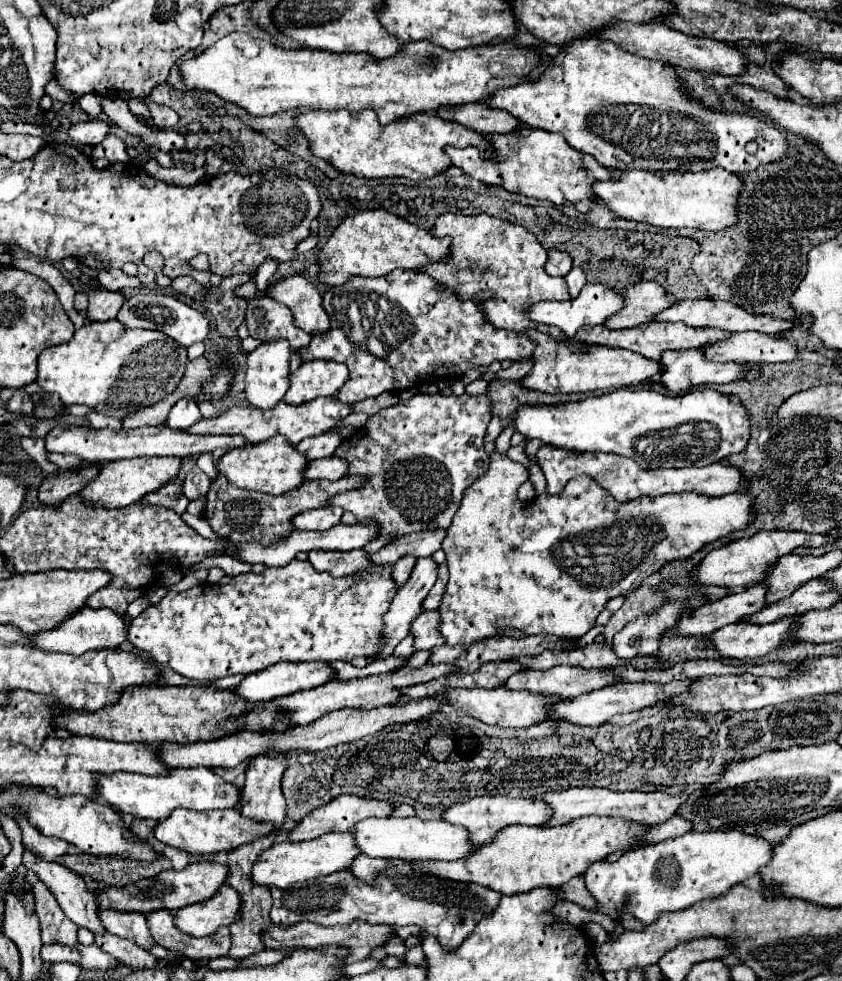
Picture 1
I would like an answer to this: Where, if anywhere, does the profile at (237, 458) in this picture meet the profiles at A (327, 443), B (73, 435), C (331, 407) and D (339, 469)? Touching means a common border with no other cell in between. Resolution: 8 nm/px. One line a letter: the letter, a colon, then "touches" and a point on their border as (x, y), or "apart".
A: touches (300, 453)
B: touches (238, 447)
C: touches (273, 436)
D: touches (302, 470)

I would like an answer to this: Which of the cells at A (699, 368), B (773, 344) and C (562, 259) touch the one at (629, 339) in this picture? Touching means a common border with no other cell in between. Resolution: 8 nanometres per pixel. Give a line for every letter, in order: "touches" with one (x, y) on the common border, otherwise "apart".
A: touches (677, 349)
B: touches (716, 340)
C: apart

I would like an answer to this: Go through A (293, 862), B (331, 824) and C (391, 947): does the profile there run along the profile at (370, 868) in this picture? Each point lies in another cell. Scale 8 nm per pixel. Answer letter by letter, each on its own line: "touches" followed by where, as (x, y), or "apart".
A: touches (352, 861)
B: apart
C: apart

